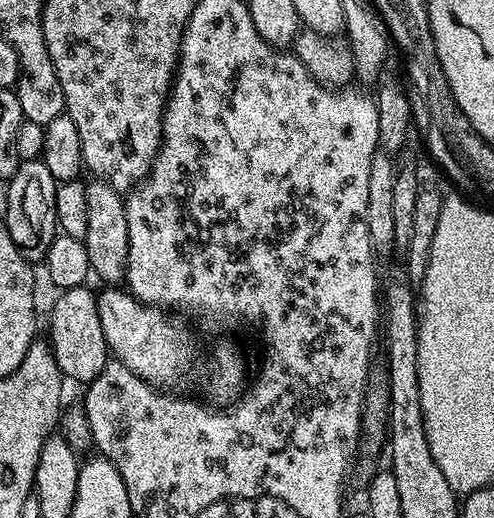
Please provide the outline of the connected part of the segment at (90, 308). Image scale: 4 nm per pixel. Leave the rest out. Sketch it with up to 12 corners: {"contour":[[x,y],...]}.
{"contour":[[96,291],[51,306],[51,349],[64,379],[90,384],[109,351]]}

